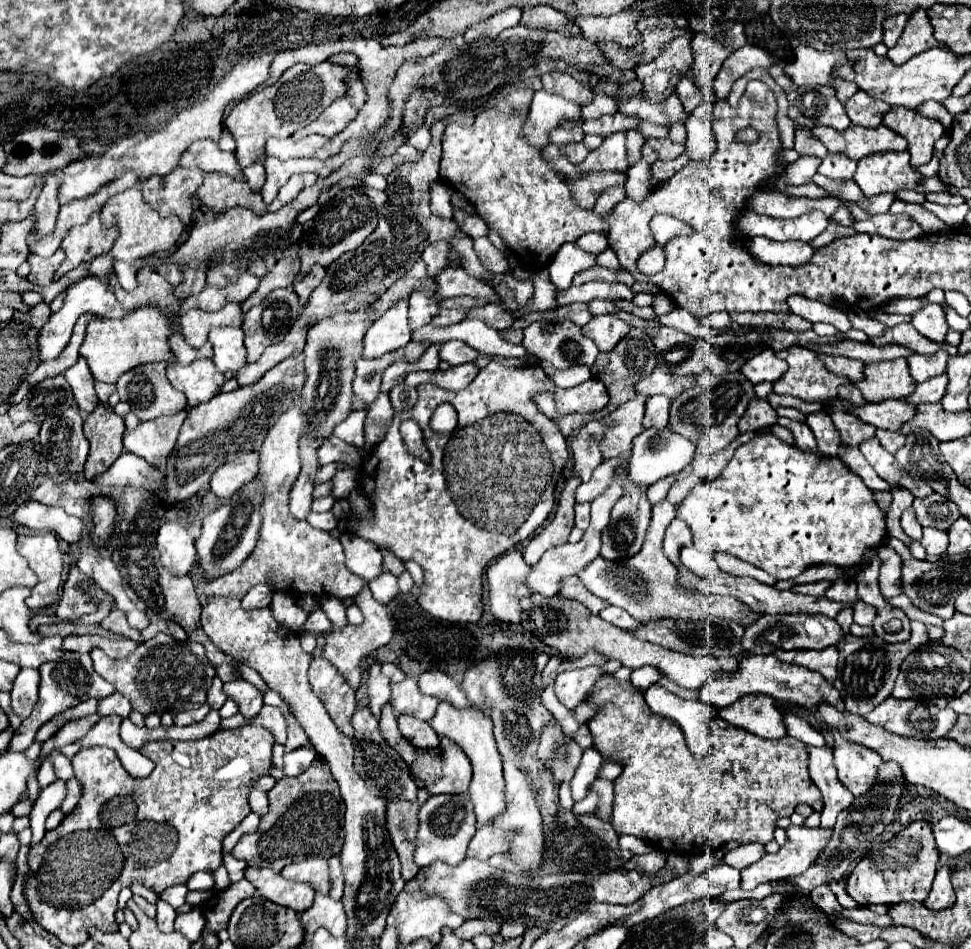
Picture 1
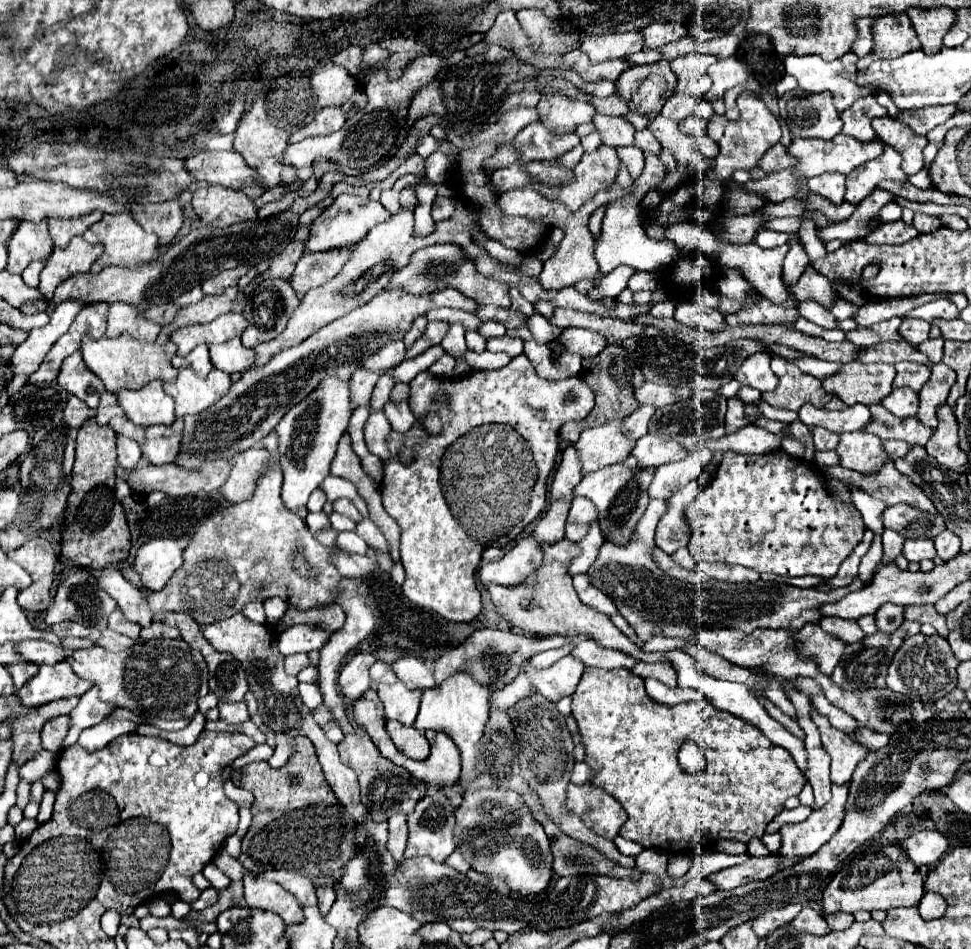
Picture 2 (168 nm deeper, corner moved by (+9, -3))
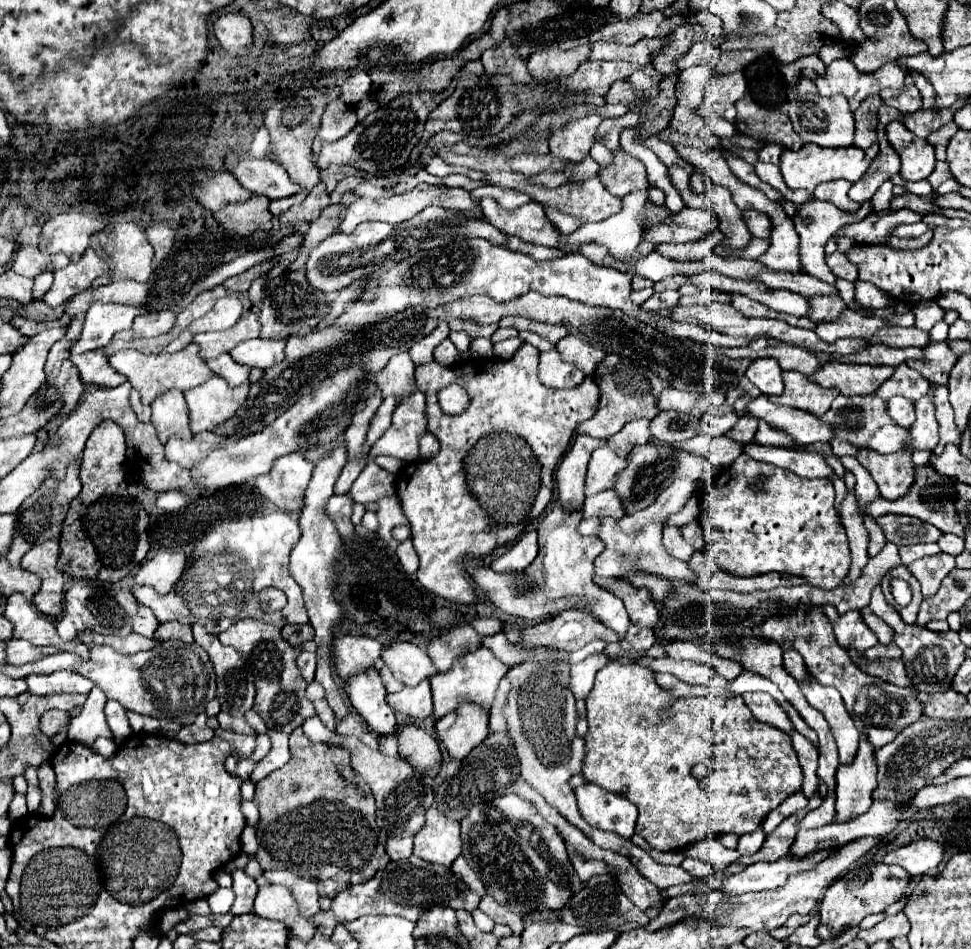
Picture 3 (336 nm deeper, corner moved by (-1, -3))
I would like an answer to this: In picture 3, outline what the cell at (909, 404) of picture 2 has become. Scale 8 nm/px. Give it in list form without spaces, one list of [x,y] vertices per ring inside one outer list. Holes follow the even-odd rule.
[[[891,397],[887,401],[887,411],[889,411],[891,419],[895,423],[899,423],[901,427],[911,427],[911,423],[915,421],[915,403],[911,403],[909,399]]]

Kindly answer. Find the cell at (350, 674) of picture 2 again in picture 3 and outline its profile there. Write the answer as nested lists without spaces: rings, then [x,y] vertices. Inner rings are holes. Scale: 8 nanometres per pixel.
[[[337,635],[335,643],[335,667],[339,669],[339,677],[349,681],[359,671],[369,667],[379,669],[383,665],[381,651],[383,645],[377,639],[361,637],[361,635]]]

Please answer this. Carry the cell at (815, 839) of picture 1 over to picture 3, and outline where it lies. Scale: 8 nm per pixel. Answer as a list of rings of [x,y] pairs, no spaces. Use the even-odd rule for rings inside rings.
[[[861,735],[861,747],[851,765],[841,765],[837,769],[835,783],[835,819],[837,823],[845,823],[847,819],[855,819],[855,815],[863,815],[867,807],[871,807],[871,793],[877,787],[877,765],[873,759],[873,747]]]

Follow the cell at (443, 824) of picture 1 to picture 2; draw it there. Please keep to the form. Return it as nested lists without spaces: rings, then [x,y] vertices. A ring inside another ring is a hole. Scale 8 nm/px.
[[[437,791],[435,795],[423,797],[417,805],[415,811],[407,819],[409,825],[409,843],[405,849],[405,857],[431,857],[437,863],[443,863],[445,857],[449,857],[455,849],[453,841],[453,827],[455,827],[455,809],[451,807],[449,799],[445,797],[443,791]]]

